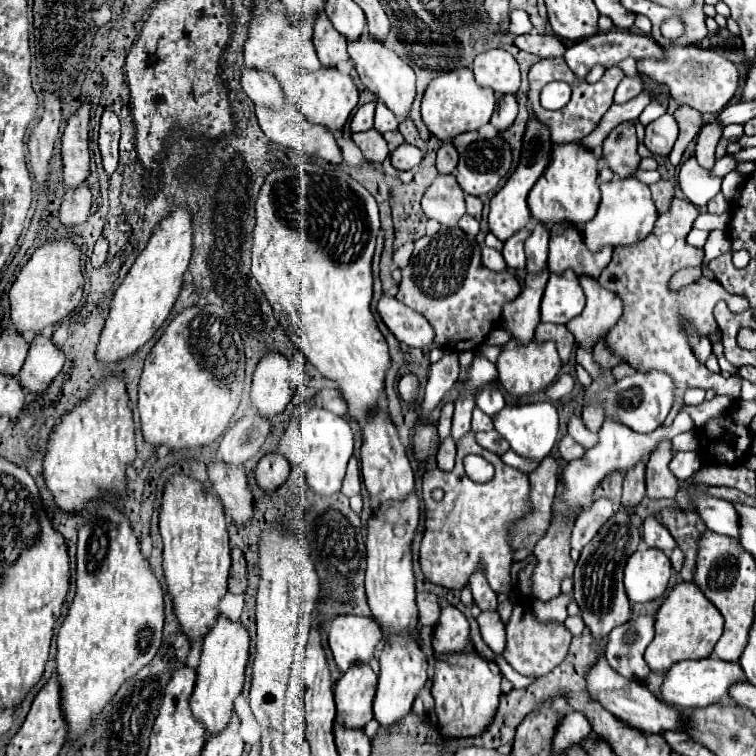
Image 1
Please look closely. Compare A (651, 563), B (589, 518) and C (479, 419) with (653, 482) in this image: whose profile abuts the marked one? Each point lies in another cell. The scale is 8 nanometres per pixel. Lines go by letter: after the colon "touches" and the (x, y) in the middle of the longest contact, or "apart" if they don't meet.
A: apart
B: apart
C: apart

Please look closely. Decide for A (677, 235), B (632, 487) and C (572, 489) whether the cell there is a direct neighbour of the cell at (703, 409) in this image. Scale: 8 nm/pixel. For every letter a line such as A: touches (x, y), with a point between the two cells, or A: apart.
A: touches (726, 396)
B: apart
C: touches (690, 417)

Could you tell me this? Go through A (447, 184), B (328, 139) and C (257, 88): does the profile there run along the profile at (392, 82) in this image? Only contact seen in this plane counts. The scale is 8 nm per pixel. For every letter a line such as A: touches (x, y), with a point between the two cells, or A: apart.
A: apart
B: apart
C: apart

